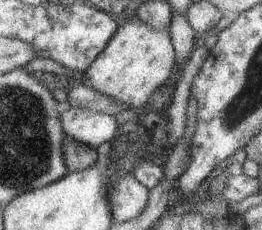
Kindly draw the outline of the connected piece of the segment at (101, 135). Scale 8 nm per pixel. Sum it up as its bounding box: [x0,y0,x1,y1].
[61,106,119,149]

